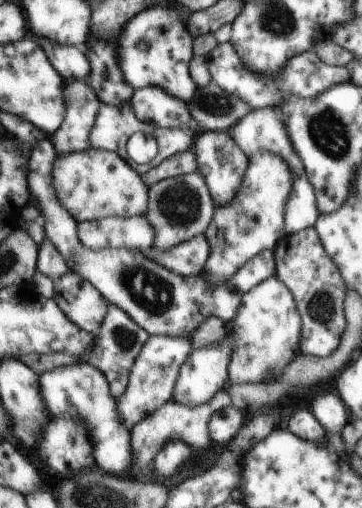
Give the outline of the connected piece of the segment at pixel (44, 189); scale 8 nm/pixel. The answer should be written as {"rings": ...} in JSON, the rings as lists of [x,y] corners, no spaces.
{"rings":[[[42,139],[31,150],[27,167],[27,185],[30,195],[37,201],[44,225],[44,232],[66,259],[70,271],[77,272],[90,281],[108,301],[124,309],[150,336],[191,336],[199,324],[208,317],[217,316],[226,323],[236,316],[240,301],[246,291],[259,282],[276,275],[274,253],[269,250],[260,251],[250,259],[235,275],[220,286],[210,286],[204,277],[180,277],[157,261],[150,260],[139,250],[125,248],[103,248],[92,250],[79,241],[76,232],[76,221],[62,206],[53,187],[52,167],[58,153],[54,143]]]}

